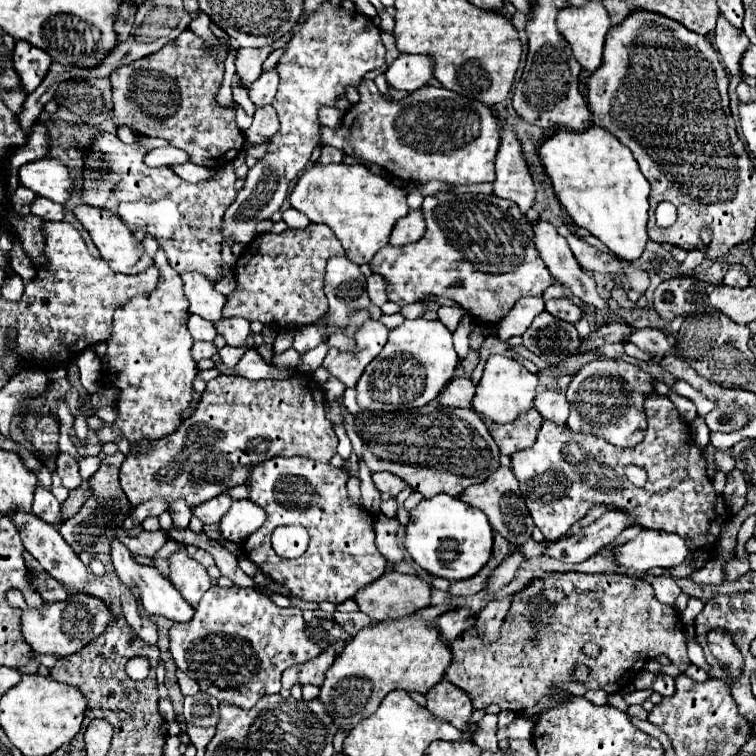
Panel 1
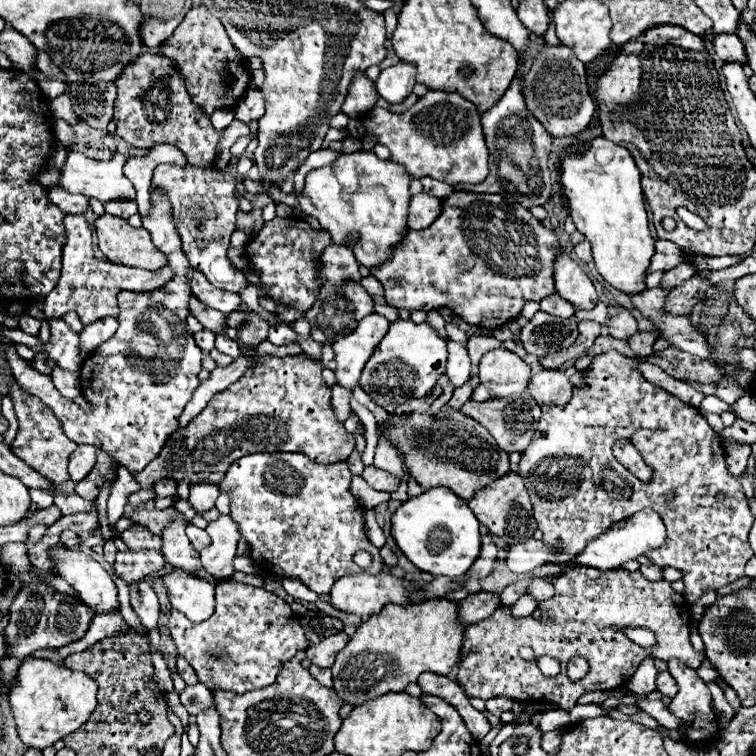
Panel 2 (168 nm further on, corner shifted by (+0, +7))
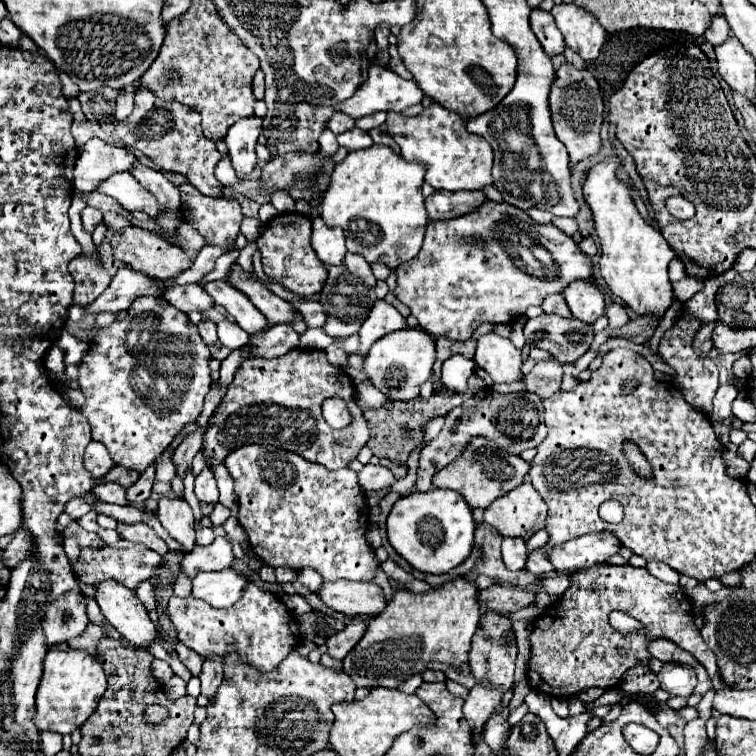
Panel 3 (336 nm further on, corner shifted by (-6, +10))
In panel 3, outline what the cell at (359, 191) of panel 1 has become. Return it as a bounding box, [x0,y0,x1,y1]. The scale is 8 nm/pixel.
[322,146,428,270]

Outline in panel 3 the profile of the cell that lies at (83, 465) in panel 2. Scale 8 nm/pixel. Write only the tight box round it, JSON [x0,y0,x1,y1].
[84,440,114,478]

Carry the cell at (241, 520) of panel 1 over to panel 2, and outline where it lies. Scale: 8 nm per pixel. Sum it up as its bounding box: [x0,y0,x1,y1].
[200,515,240,579]

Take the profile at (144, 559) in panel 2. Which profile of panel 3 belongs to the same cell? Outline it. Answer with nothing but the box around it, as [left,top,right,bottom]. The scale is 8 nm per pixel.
[74,540,162,590]

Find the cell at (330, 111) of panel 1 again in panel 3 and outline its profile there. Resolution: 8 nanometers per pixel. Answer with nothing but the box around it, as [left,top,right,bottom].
[338,126,372,150]

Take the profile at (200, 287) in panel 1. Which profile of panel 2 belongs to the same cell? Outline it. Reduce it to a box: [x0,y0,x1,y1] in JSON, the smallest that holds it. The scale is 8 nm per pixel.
[190,271,248,313]

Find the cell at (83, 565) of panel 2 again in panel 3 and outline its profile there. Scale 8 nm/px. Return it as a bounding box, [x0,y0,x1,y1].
[96,580,156,646]

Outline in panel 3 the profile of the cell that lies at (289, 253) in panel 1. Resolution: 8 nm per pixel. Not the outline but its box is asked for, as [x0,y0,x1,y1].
[258,214,326,298]

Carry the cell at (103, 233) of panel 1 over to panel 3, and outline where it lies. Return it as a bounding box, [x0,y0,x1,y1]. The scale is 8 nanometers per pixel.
[110,226,192,280]

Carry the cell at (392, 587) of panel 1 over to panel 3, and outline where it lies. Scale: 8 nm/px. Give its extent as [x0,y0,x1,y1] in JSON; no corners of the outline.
[318,580,388,616]

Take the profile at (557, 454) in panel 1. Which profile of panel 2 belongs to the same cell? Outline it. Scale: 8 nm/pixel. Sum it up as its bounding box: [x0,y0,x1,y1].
[518,349,754,605]

